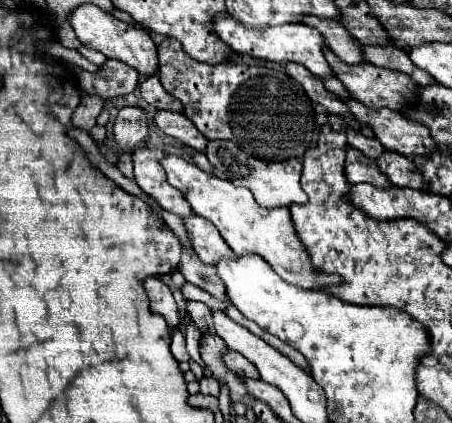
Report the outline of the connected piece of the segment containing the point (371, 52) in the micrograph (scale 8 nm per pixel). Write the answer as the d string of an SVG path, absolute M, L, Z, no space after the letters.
M365 46L365 60L375 64L375 66L381 66L381 68L391 68L391 70L399 70L403 74L409 74L419 86L427 86L427 82L435 82L435 78L431 78L425 70L419 70L409 54L405 50L399 50L399 48L379 48L379 46Z

